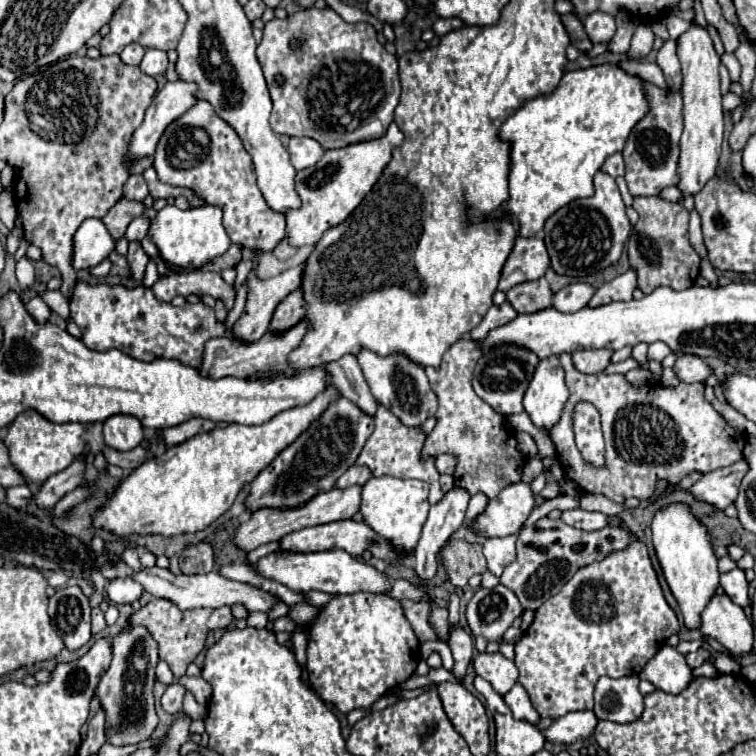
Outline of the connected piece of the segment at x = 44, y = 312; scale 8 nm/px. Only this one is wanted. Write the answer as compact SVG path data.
M40 295L32 297L32 299L26 303L26 309L32 313L32 317L34 317L36 321L48 321L48 317L50 317L50 307L42 301Z

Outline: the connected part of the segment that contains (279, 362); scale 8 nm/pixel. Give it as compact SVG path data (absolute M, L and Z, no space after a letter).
M304 317L294 327L286 331L272 331L268 329L258 341L242 341L234 335L224 335L218 339L208 341L204 349L204 363L200 369L208 373L208 377L250 377L254 373L292 373L292 367L288 363L288 355L302 343L304 335L310 329L310 321Z

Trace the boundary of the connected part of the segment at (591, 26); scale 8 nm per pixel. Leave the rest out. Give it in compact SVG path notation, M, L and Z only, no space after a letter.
M594 11L590 15L586 15L584 19L584 29L588 33L588 37L594 43L602 43L602 41L610 41L616 33L616 21L612 15L602 13L602 11Z

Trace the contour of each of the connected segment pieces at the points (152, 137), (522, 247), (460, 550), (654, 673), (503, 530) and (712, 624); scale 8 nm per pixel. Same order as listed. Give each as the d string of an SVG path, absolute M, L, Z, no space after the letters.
M178 79L178 81L166 83L156 93L152 105L146 109L144 123L140 125L140 129L136 129L130 141L130 147L128 147L130 159L142 159L156 151L156 145L164 129L198 103L196 91L198 91L198 85L194 81Z
M518 237L502 269L500 291L508 291L524 281L540 279L550 269L550 257L542 237Z
M450 539L442 547L440 561L444 565L448 581L454 587L464 587L468 585L468 579L472 575L486 571L486 559L482 553L482 545L460 541L460 539Z
M662 645L638 675L640 679L650 681L656 689L676 695L692 679L692 669L676 647Z
M512 483L488 501L488 507L474 517L472 531L482 537L508 537L518 533L534 509L534 493L526 483Z
M716 593L704 613L698 631L722 643L734 657L746 655L752 649L752 625L742 607L736 605L726 593Z

